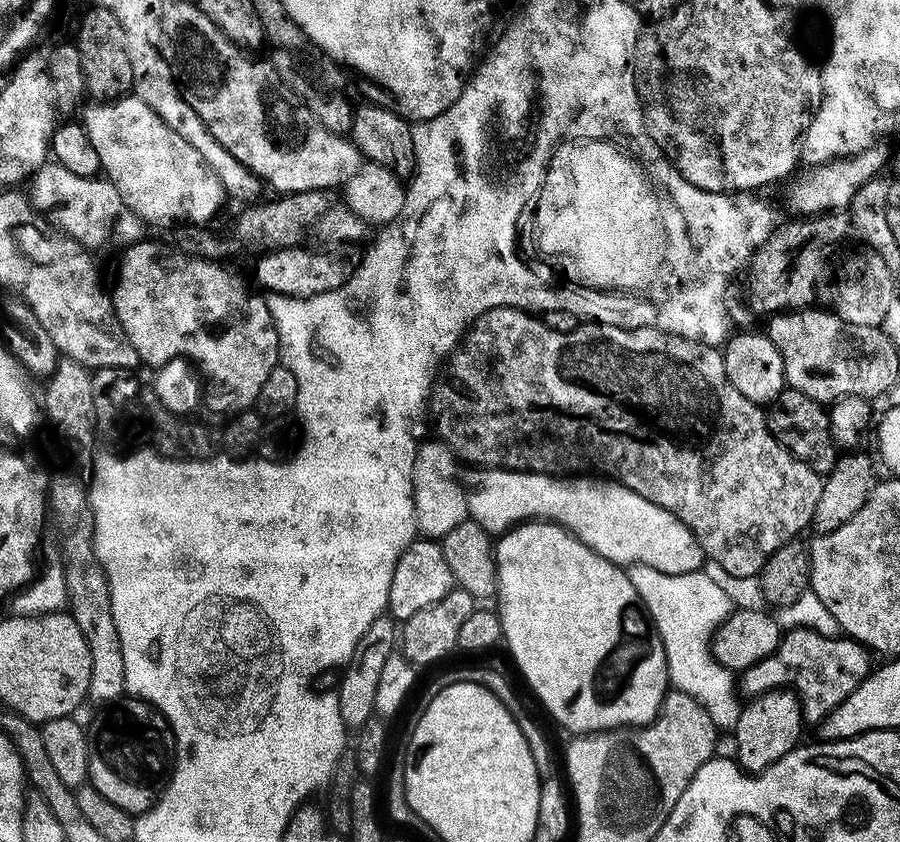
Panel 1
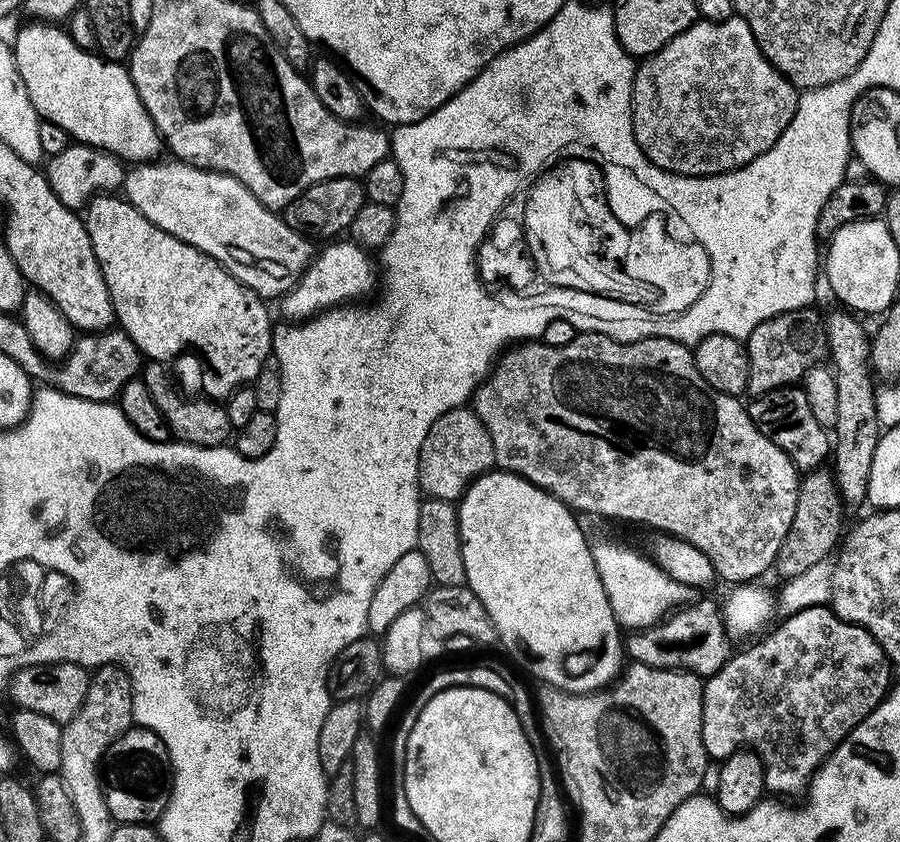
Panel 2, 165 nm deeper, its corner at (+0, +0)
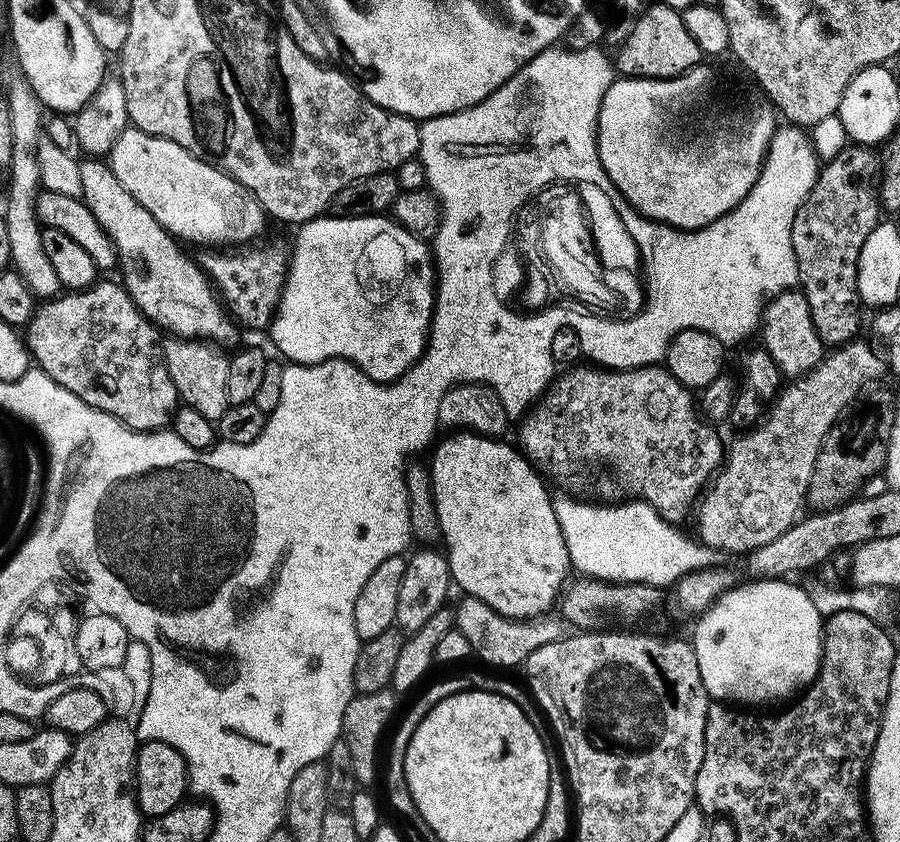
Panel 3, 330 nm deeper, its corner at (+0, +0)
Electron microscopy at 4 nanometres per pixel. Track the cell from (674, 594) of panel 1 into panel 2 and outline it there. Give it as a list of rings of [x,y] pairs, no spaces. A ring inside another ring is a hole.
[[[597,543],[592,549],[592,557],[598,566],[598,578],[602,578],[602,586],[606,590],[606,598],[610,598],[616,620],[625,629],[639,630],[659,624],[673,610],[697,599],[697,589],[670,578],[655,559],[648,557],[647,560],[632,548]]]

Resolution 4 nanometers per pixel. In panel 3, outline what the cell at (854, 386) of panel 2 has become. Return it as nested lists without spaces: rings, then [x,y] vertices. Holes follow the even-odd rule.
[[[847,146],[833,160],[827,161],[817,171],[816,181],[802,204],[798,206],[798,212],[792,223],[792,245],[800,275],[798,288],[803,292],[810,308],[814,330],[825,346],[847,344],[857,335],[856,306],[861,303],[856,285],[859,252],[866,242],[867,235],[882,216],[882,205],[873,188],[878,180],[878,156],[872,152],[875,151],[868,146]]]

